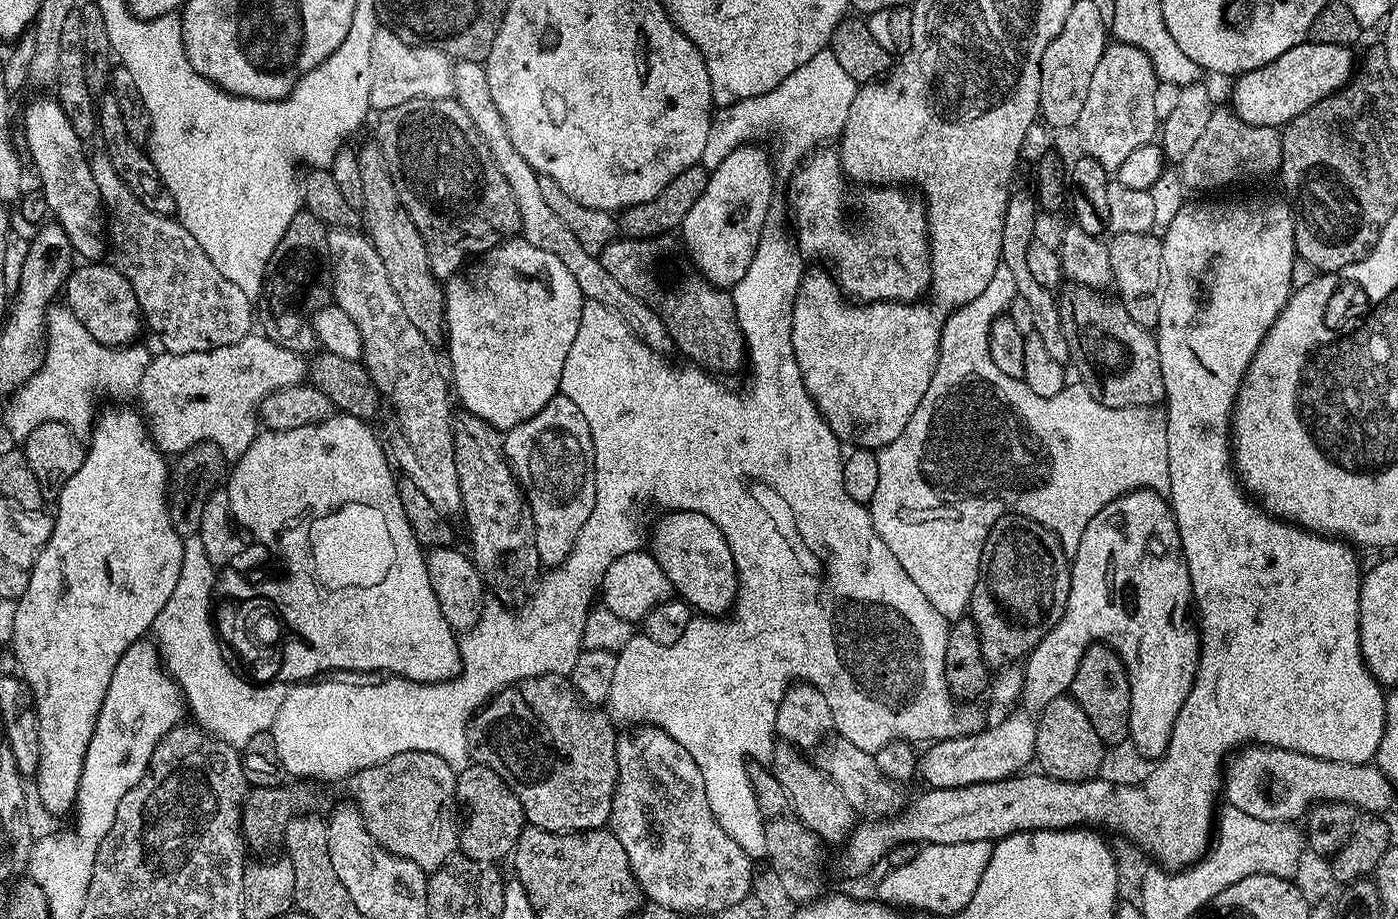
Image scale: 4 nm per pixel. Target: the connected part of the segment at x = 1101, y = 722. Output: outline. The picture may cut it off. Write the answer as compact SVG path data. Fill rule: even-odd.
M1092 644L1082 654L1078 670L1074 670L1070 696L1086 712L1095 734L1105 746L1120 744L1129 739L1130 733L1130 682L1120 655L1107 644Z

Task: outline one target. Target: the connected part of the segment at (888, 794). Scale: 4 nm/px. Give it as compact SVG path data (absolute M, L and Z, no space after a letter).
M832 734L814 749L814 763L842 790L842 798L850 802L853 813L864 818L883 818L894 816L905 807L906 799L900 793L901 785L895 780L886 778L882 770L878 770L878 762L873 753L858 750L854 742L846 742L839 734Z

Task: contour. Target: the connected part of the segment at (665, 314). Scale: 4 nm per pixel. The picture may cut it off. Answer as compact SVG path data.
M675 235L644 236L640 240L617 238L611 240L598 253L598 258L602 262L606 274L610 274L610 278L614 278L614 282L618 282L618 286L622 286L622 290L630 290L630 294L634 294L634 298L638 298L646 306L650 306L650 310L654 310L654 314L658 314L658 318L670 334L675 351L689 356L692 359L689 361L693 365L713 374L724 374L720 372L732 372L740 363L742 365L745 363L744 336L736 321L738 313L734 310L731 291L715 288L696 268L691 256L686 254L681 241Z

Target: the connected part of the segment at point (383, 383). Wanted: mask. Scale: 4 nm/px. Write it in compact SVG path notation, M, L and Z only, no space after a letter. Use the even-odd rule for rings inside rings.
M352 226L329 227L326 252L332 255L333 260L330 264L332 295L335 304L346 310L354 326L358 326L364 351L362 363L381 397L392 403L396 432L404 444L390 448L391 459L395 467L410 477L426 498L430 498L438 511L459 513L462 505L452 437L454 407L448 401L450 384L445 369L444 372L440 369L437 349L422 338L422 333L410 323L406 310L402 310L402 301L394 286L390 286L390 278L386 274L386 266L382 266L378 250L374 250L363 231L355 230Z

